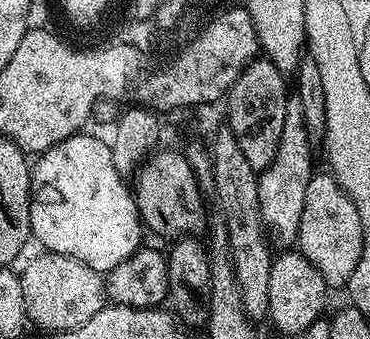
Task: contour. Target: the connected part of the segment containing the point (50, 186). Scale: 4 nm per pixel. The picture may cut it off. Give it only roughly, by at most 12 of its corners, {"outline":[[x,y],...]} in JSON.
{"outline":[[107,139],[31,165],[31,239],[107,274],[142,221]]}

